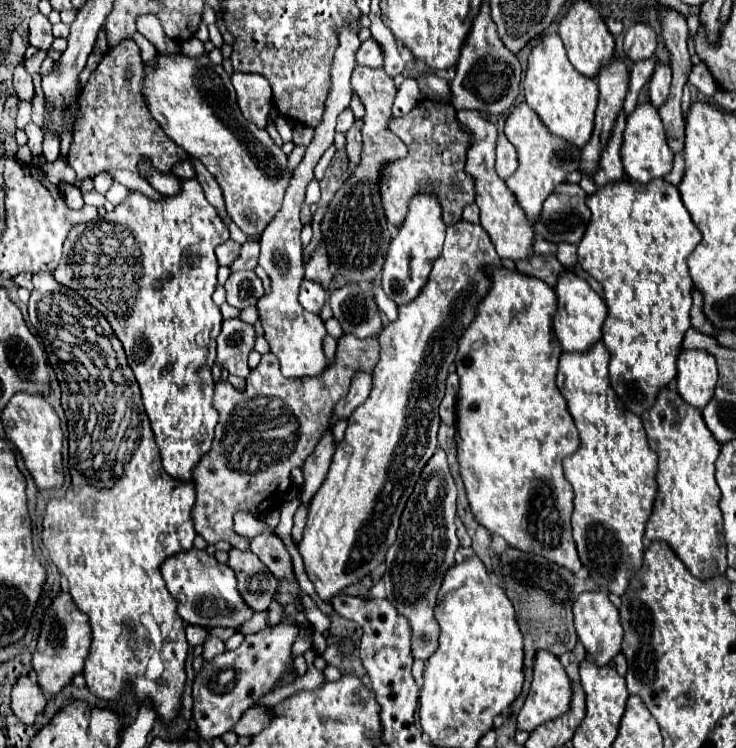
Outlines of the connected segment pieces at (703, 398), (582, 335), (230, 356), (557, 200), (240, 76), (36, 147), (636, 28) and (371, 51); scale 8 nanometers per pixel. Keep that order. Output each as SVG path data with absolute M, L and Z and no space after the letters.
M704 349L680 351L676 387L686 403L704 409L712 399L712 389L716 387L718 371L716 359Z
M564 269L560 273L558 285L554 291L558 295L558 309L554 313L552 325L554 325L556 337L562 345L562 351L586 351L602 337L602 325L608 315L606 303L600 299L600 295L596 291L592 291L592 287L582 277L572 273L572 269Z
M228 319L222 323L218 335L218 363L232 375L248 375L248 351L254 347L254 327L240 321Z
M568 181L560 183L542 205L540 217L532 223L536 237L554 245L578 243L588 227L590 209L586 207L586 193L580 185Z
M234 73L232 85L236 89L242 115L260 127L266 127L272 103L272 89L266 77L260 77L258 73Z
M28 123L24 127L24 131L28 135L28 147L30 147L30 151L34 153L34 157L38 157L38 153L42 151L42 137L44 137L42 129L38 125L34 125L34 123Z
M632 23L624 35L624 55L632 61L644 61L656 51L656 33L648 23Z
M374 39L364 41L356 51L356 63L366 65L366 67L382 67L384 65L384 57L382 57L380 45Z

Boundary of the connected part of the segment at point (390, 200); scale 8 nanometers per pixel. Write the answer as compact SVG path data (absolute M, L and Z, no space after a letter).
M422 99L408 115L392 117L388 129L396 133L408 147L404 159L390 161L380 169L380 195L384 213L390 225L402 225L408 213L408 201L416 193L436 193L444 209L444 223L452 225L462 217L462 209L474 203L472 177L464 173L466 149L470 135L460 127L456 119L456 109L448 103L438 103L432 99Z

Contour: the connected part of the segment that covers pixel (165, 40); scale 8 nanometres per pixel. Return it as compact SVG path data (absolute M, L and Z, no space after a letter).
M156 15L136 17L136 27L156 47L156 51L160 51L160 53L176 53L178 43L174 43L170 37L166 37L166 33L160 27L160 19Z

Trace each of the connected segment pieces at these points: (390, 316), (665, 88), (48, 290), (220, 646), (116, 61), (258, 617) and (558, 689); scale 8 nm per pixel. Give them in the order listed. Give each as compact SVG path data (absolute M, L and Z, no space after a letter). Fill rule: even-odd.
M376 285L372 293L374 293L374 301L376 301L378 309L386 315L386 319L388 319L388 321L396 321L396 319L398 319L398 305L396 305L388 295L382 293L380 285Z
M658 63L654 69L654 75L648 83L650 89L650 103L658 109L660 105L664 105L668 93L670 93L670 65L668 63Z
M38 273L32 277L34 281L34 289L32 289L32 295L30 295L30 301L28 301L28 321L34 329L34 333L38 333L42 337L42 343L44 343L44 351L48 353L48 361L50 361L50 367L54 369L56 377L58 377L58 383L60 383L60 389L62 389L62 409L66 413L66 419L68 419L68 443L70 443L70 461L68 461L68 467L70 467L70 475L72 475L72 483L66 491L66 495L62 499L50 499L48 505L46 505L46 513L44 513L44 521L42 521L42 527L44 527L44 533L42 533L42 541L44 545L48 547L50 551L50 559L52 563L58 567L58 571L62 575L66 575L68 579L68 587L70 587L70 595L76 603L76 607L80 611L84 611L88 617L90 617L90 625L92 625L92 645L90 645L90 655L86 659L86 665L84 665L84 677L86 677L86 683L90 687L90 691L106 701L112 701L116 697L122 695L122 687L126 681L132 683L132 691L134 691L134 697L136 699L144 699L144 697L150 697L154 699L154 709L156 713L164 719L164 723L170 723L172 719L178 717L178 711L180 711L180 699L182 699L182 691L184 691L184 681L186 681L186 673L184 673L184 661L186 661L186 655L188 655L188 643L186 643L186 637L184 637L184 621L178 617L176 613L176 601L172 599L172 595L166 591L164 587L164 579L160 575L160 565L166 557L178 553L178 551L186 551L186 549L192 549L192 541L196 537L196 531L194 531L194 523L192 523L192 505L196 503L196 493L194 493L194 483L192 481L180 481L180 479L174 479L170 477L164 467L162 467L162 461L160 461L160 451L158 451L158 445L154 441L154 433L150 429L150 421L146 419L146 411L144 411L144 405L142 405L142 395L140 395L140 387L138 387L138 381L126 361L126 355L124 355L124 349L122 349L122 343L120 339L114 335L114 329L110 327L110 323L106 321L106 317L102 313L98 313L96 307L92 307L84 297L80 297L74 289L68 289L66 285L60 285L52 273ZM98 371L110 371L110 375L98 375ZM142 613L152 613L156 617L156 623L162 631L162 649L160 649L160 657L162 657L162 663L164 663L164 673L160 675L160 679L156 681L150 681L144 677L144 671L146 671L146 665L152 657L152 653L156 651L156 647L152 645L152 641L148 639L148 631L142 627L140 623L140 615Z
M208 637L206 641L204 641L204 651L202 651L202 657L204 657L204 661L210 661L212 657L216 657L216 655L220 655L220 653L224 653L224 641L222 639L218 639L218 637Z
M124 39L116 49L110 49L90 75L82 89L80 121L74 125L74 139L68 151L68 165L80 181L108 169L136 171L140 157L148 157L162 173L168 173L176 163L188 159L188 153L184 153L148 113L142 99L142 79L142 59L134 39Z
M266 611L255 613L253 617L241 625L239 632L243 635L257 633L258 631L268 627L268 616Z
M538 651L534 657L534 679L532 679L532 687L530 693L524 701L524 707L518 715L518 731L534 731L538 725L560 717L562 713L568 711L570 705L570 697L572 697L572 687L570 687L570 679L564 671L564 667L560 665L558 657L554 657L550 651Z

